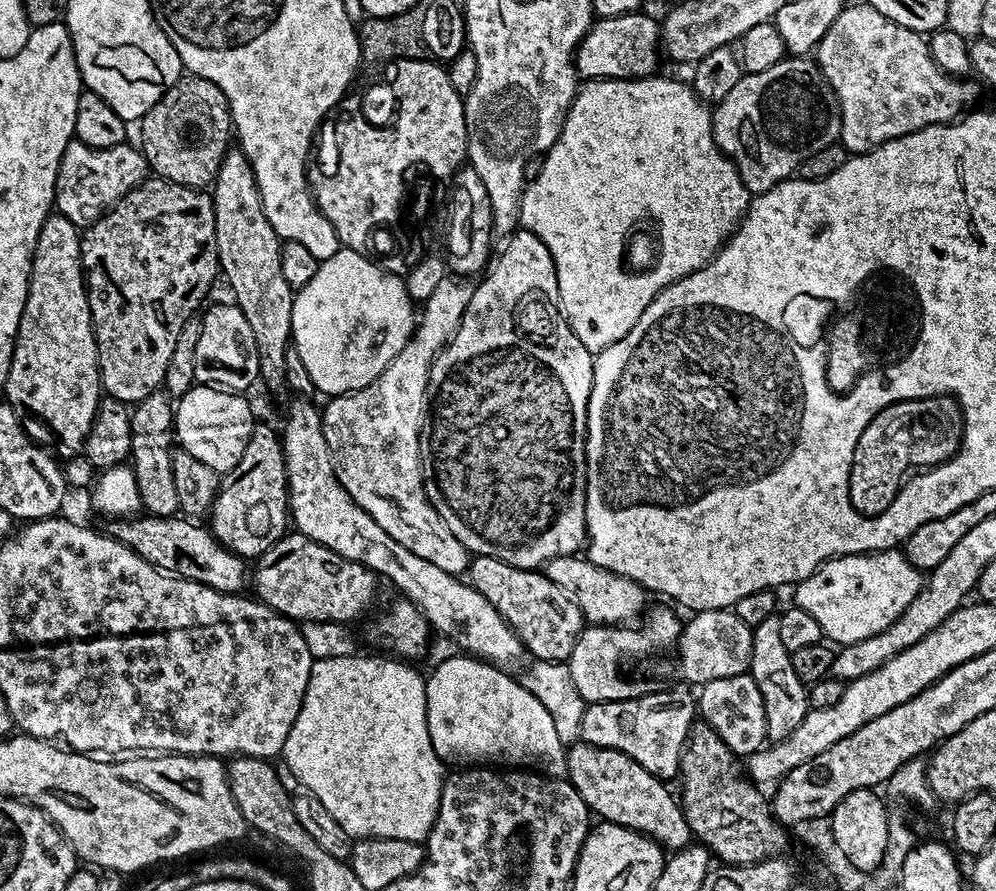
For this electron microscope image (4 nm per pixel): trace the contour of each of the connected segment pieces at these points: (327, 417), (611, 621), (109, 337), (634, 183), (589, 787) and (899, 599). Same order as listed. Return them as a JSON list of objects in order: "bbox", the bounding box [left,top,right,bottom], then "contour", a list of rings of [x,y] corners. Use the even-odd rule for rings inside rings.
[{"bbox":[322,278,473,574],"contour":[[[464,278],[435,281],[428,299],[423,301],[418,323],[412,329],[412,336],[398,350],[398,354],[382,370],[382,374],[373,384],[362,386],[353,392],[344,392],[341,396],[331,397],[328,405],[322,408],[326,443],[332,455],[334,470],[338,482],[345,487],[346,493],[355,503],[370,514],[379,526],[386,530],[395,541],[400,542],[406,549],[418,554],[419,557],[432,562],[439,569],[453,574],[464,574],[468,571],[470,553],[467,548],[450,534],[450,526],[442,522],[438,510],[424,489],[424,462],[422,459],[422,433],[426,428],[426,417],[430,412],[430,389],[428,379],[432,363],[436,355],[452,341],[460,328],[462,318],[466,314],[466,306],[472,297],[473,285]]]},{"bbox":[542,554,650,626],"contour":[[[580,554],[549,560],[542,571],[550,578],[550,582],[554,582],[554,586],[562,589],[579,606],[585,621],[592,626],[627,625],[635,621],[632,619],[643,610],[644,603],[650,599],[649,593],[638,582],[614,574]]]},{"bbox":[80,178,220,406],"contour":[[[146,178],[138,187],[132,188],[122,196],[118,203],[107,209],[104,215],[99,216],[93,224],[87,225],[83,229],[80,237],[80,265],[84,268],[84,279],[88,286],[92,329],[96,331],[96,353],[100,359],[100,383],[103,391],[111,399],[121,400],[123,404],[135,406],[163,385],[166,365],[170,363],[170,354],[174,354],[174,342],[178,342],[178,334],[182,334],[182,326],[191,316],[197,315],[198,309],[196,307],[203,302],[204,295],[211,290],[216,276],[218,280],[220,259],[218,258],[214,206],[211,195],[198,188],[170,184],[159,178]]]},{"bbox":[519,74,740,353],"contour":[[[661,74],[630,80],[593,80],[577,91],[568,116],[554,146],[543,157],[544,165],[536,177],[527,181],[520,196],[519,227],[526,232],[538,234],[538,238],[550,250],[556,267],[556,294],[564,319],[574,334],[590,353],[597,353],[606,346],[621,340],[632,329],[634,322],[642,318],[642,310],[654,302],[654,298],[666,286],[696,271],[696,184],[736,184],[740,175],[732,161],[721,152],[714,142],[712,133],[712,112],[709,105],[696,96],[687,83],[667,80]]]},{"bbox":[567,742,693,850],"contour":[[[577,742],[567,749],[568,783],[578,790],[582,802],[586,802],[589,813],[600,815],[601,821],[621,824],[634,832],[649,836],[665,850],[689,847],[693,839],[690,826],[684,817],[679,799],[672,797],[669,785],[650,770],[638,766],[626,754],[602,746]]]},{"bbox":[794,551,921,646],"contour":[[[903,551],[837,556],[795,585],[794,604],[818,621],[829,641],[843,646],[886,630],[914,602],[921,587],[921,569],[915,568]]]}]

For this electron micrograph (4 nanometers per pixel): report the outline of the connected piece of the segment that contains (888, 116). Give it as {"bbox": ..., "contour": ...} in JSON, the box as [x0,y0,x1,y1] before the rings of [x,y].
{"bbox":[814,2,976,154],"contour":[[[866,2],[849,3],[842,9],[838,18],[834,18],[834,26],[826,30],[822,42],[817,46],[814,59],[840,103],[839,143],[850,154],[869,152],[871,148],[931,124],[955,121],[961,113],[975,105],[972,103],[976,100],[976,88],[968,81],[970,79],[957,78],[944,72],[931,56],[929,41],[921,33],[898,26],[898,22],[890,22],[886,14],[878,14],[878,10]]]}

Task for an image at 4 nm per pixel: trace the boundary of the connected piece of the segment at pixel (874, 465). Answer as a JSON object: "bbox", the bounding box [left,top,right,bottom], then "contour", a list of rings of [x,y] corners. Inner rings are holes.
{"bbox":[848,395,964,507],"contour":[[[949,395],[927,396],[924,400],[900,400],[897,404],[884,408],[868,423],[866,430],[862,430],[862,438],[858,438],[858,446],[854,450],[848,493],[850,502],[854,502],[858,507],[890,506],[890,502],[894,502],[894,498],[900,493],[900,485],[913,471],[908,464],[896,466],[902,458],[906,460],[904,446],[918,442],[910,440],[908,436],[908,412],[928,412],[928,430],[924,440],[930,442],[928,448],[932,448],[932,461],[936,465],[938,458],[946,461],[946,454],[954,450],[954,442],[961,442],[964,438],[964,413],[961,412],[959,403]],[[938,440],[944,440],[942,448],[936,448]]]}

